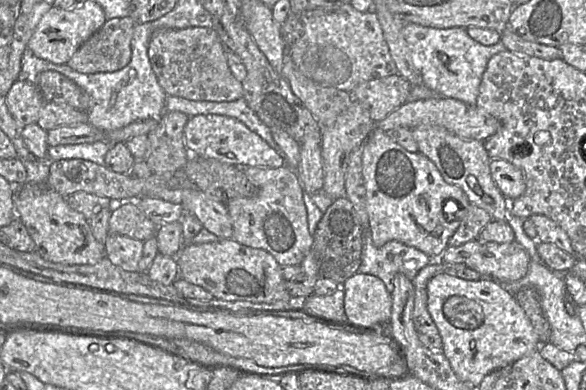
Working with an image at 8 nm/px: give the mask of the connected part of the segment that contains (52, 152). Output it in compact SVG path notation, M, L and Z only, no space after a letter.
M103 141L82 144L63 144L49 146L47 149L47 160L56 161L61 159L85 159L104 165L105 155L112 144Z

